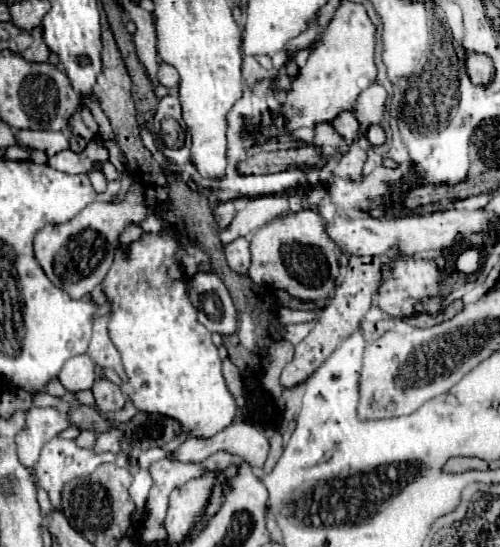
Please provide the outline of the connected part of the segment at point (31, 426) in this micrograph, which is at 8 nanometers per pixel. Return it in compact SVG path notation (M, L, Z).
M32 407L26 415L26 429L22 429L22 433L18 433L16 437L18 459L22 461L22 465L26 465L26 469L34 473L34 485L38 489L38 503L42 513L50 513L52 505L50 505L50 499L46 497L46 491L38 485L38 479L36 479L38 453L42 451L42 445L46 445L46 441L56 437L66 427L68 427L68 421L62 419L56 409Z

